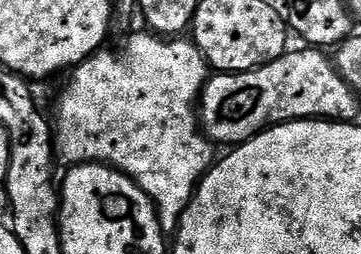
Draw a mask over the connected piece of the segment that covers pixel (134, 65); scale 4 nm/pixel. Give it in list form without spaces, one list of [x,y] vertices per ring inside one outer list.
[[[151,31],[136,32],[124,44],[121,52],[108,52],[101,50],[95,52],[93,56],[83,60],[82,63],[71,69],[68,85],[64,88],[64,93],[60,96],[60,101],[56,104],[56,120],[54,116],[54,152],[61,161],[65,160],[65,165],[75,166],[77,164],[106,164],[109,168],[116,168],[120,172],[125,172],[131,180],[148,195],[156,204],[156,215],[160,218],[160,228],[166,234],[175,233],[180,226],[180,219],[186,210],[186,206],[192,201],[192,195],[196,193],[196,187],[200,185],[200,179],[208,173],[209,168],[214,163],[214,145],[207,136],[204,135],[198,119],[198,101],[200,94],[204,90],[205,84],[210,79],[210,65],[200,52],[200,47],[188,38],[165,38]]]

